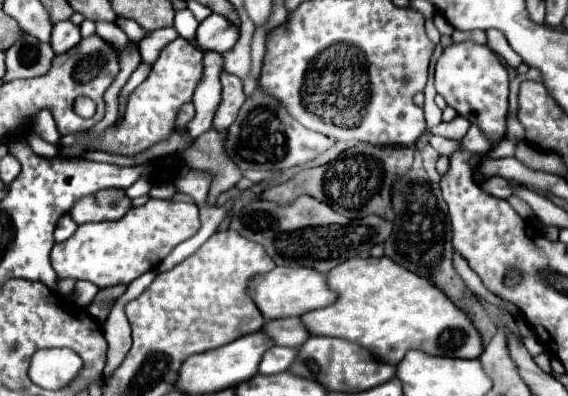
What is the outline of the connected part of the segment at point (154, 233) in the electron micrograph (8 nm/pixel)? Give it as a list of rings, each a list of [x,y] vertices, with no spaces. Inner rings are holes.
[[[148,199],[148,203],[132,207],[118,221],[78,225],[70,239],[52,247],[50,261],[60,279],[84,279],[98,287],[110,287],[118,283],[128,285],[148,269],[154,269],[178,243],[190,239],[198,227],[200,219],[194,203]]]

